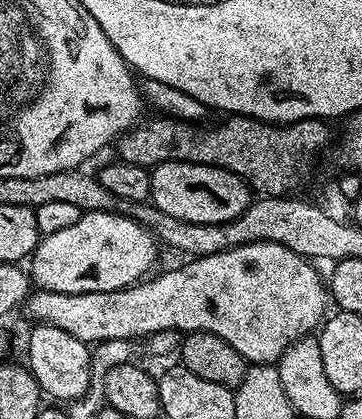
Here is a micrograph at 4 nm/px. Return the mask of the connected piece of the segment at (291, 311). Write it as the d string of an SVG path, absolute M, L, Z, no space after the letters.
M257 241L216 255L196 257L185 262L179 269L170 269L159 277L151 276L137 285L116 291L88 291L87 293L61 293L35 288L26 296L20 306L20 313L30 323L60 327L68 335L87 343L97 343L108 339L134 341L151 337L156 331L174 329L180 335L187 333L211 333L220 335L250 365L269 365L277 363L284 351L300 337L309 337L321 326L327 316L328 285L313 269L307 258L296 251L288 251L280 243Z

